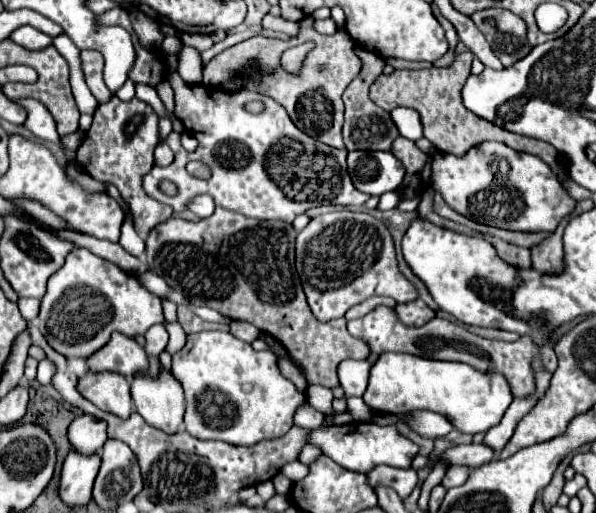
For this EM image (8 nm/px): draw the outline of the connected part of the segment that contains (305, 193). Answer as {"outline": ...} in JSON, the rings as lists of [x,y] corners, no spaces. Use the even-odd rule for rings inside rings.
{"outline":[[[171,73],[169,83],[175,91],[175,115],[183,123],[185,131],[197,137],[199,147],[197,151],[189,153],[179,145],[171,145],[175,151],[175,161],[169,167],[155,165],[151,173],[145,175],[143,189],[157,201],[171,205],[175,213],[185,211],[187,203],[197,193],[209,193],[217,205],[243,213],[245,217],[279,219],[289,223],[299,213],[317,207],[319,187],[321,205],[361,207],[369,199],[369,195],[357,191],[351,185],[351,177],[347,173],[347,151],[323,145],[321,141],[297,129],[285,107],[281,107],[269,95],[253,93],[247,89],[229,93],[221,87],[189,85],[181,79],[179,73]],[[251,99],[263,101],[265,111],[259,115],[247,113],[243,105]],[[193,159],[199,159],[213,169],[213,175],[207,181],[195,179],[187,173],[185,165]],[[267,169],[271,169],[271,175]],[[161,181],[175,183],[177,195],[165,195],[159,189]]]}

